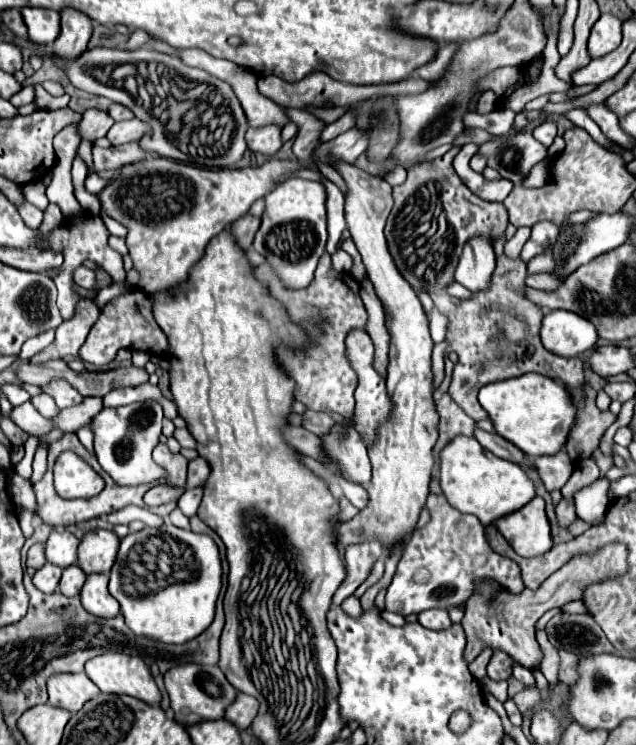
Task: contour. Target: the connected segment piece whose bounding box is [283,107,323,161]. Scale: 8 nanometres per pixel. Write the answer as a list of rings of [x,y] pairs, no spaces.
[[[283,107],[287,117],[297,123],[299,127],[299,135],[293,143],[293,153],[299,161],[311,161],[311,151],[313,147],[319,143],[319,133],[321,133],[321,127],[323,123],[309,115],[307,111],[301,111],[301,109],[293,109],[293,107]]]

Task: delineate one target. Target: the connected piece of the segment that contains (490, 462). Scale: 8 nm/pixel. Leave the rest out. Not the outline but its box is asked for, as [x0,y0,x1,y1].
[441,437,537,525]

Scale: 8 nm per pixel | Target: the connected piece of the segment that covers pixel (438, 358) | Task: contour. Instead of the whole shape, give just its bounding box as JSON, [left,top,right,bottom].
[433,341,447,387]

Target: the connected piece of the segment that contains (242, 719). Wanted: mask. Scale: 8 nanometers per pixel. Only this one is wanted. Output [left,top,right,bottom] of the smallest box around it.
[225,693,259,729]

